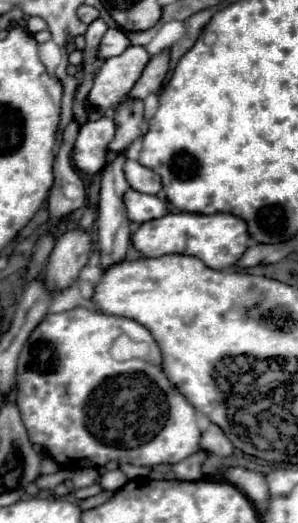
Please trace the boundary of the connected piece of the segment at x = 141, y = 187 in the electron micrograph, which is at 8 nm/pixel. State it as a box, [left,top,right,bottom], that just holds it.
[124,159,162,195]

